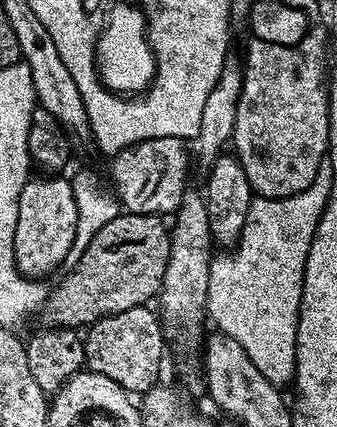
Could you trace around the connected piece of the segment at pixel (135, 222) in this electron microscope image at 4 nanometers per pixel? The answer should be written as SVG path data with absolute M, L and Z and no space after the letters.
M124 211L118 212L115 219L111 219L111 223L103 223L103 227L99 227L99 231L95 234L93 238L87 243L85 249L80 250L77 262L73 265L73 270L58 283L57 286L52 286L51 292L46 296L45 303L43 306L43 313L46 313L47 316L51 317L50 324L56 328L74 328L74 329L83 329L94 322L98 321L101 317L110 317L115 315L119 311L129 311L131 308L139 308L141 306L148 306L150 304L152 297L153 300L161 292L161 284L163 283L163 275L167 271L167 259L171 255L171 239L169 238L170 226L165 225L160 216L155 213L126 213Z

